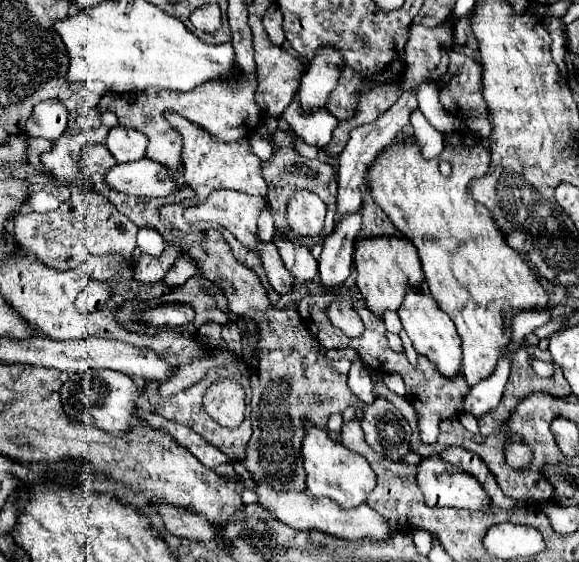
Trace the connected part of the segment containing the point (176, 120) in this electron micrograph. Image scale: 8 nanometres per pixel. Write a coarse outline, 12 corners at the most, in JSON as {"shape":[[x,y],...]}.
{"shape":[[168,111],[182,135],[184,181],[196,201],[214,189],[266,195],[248,139],[220,143]]}

